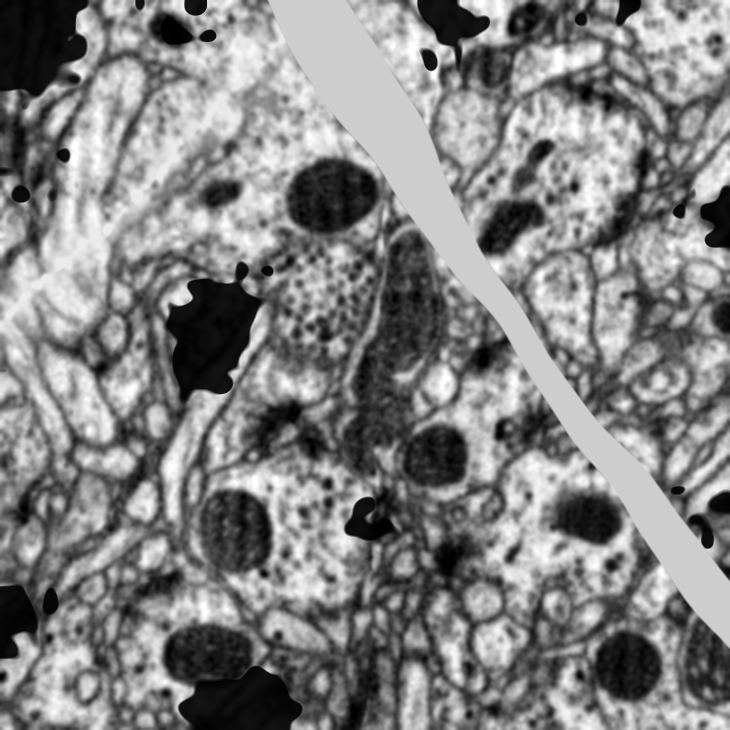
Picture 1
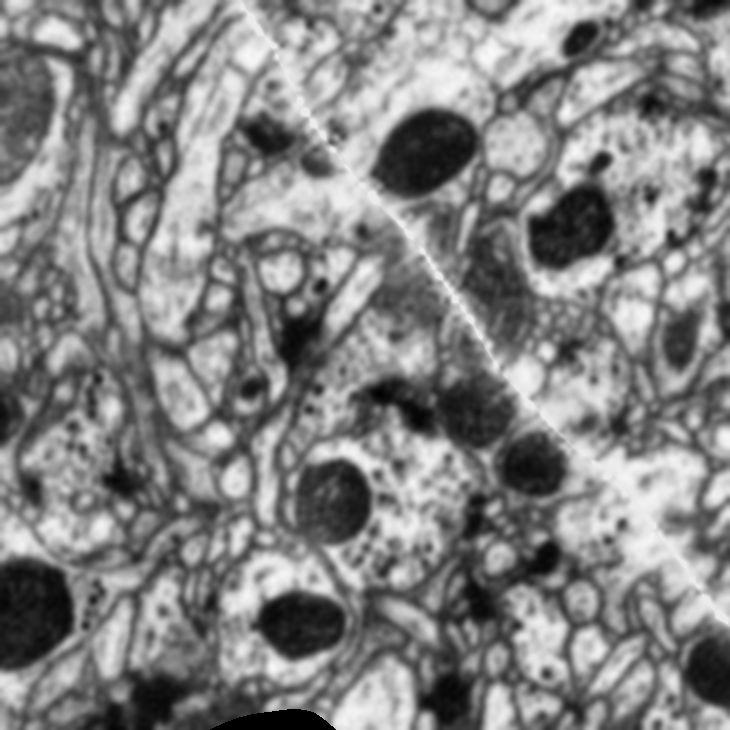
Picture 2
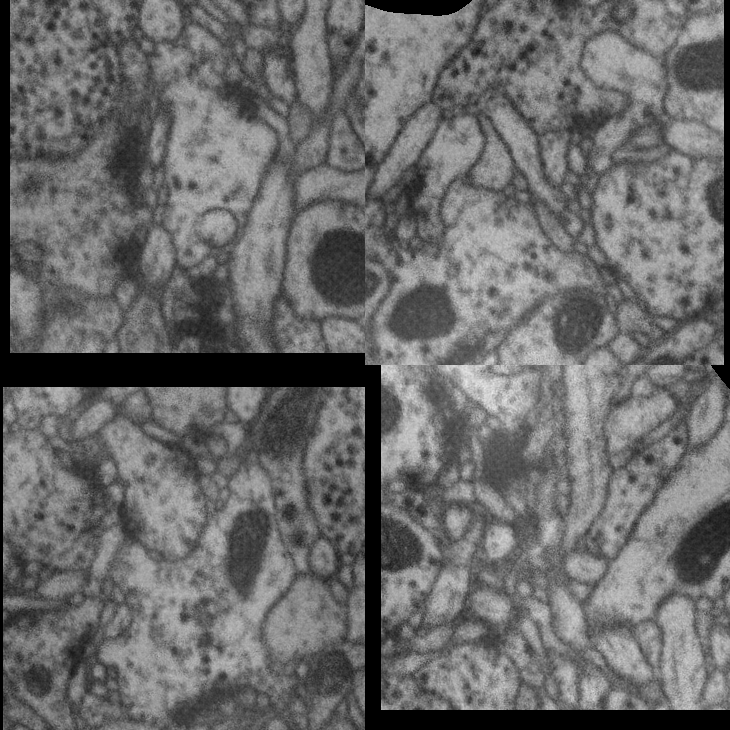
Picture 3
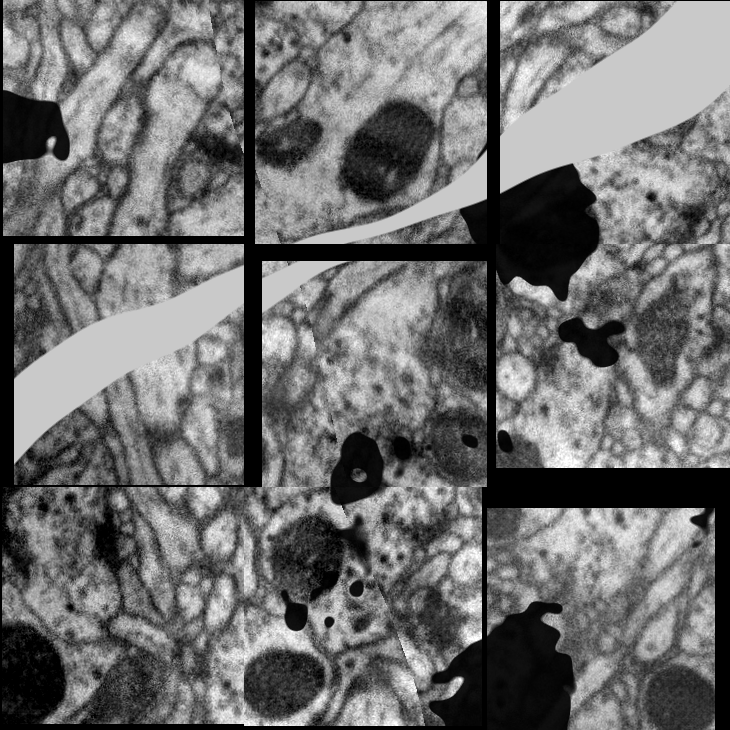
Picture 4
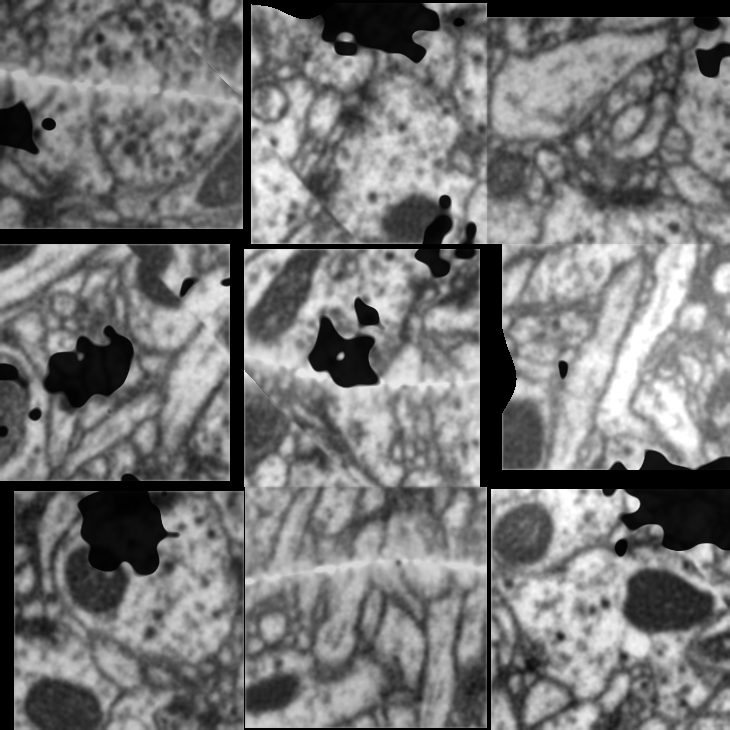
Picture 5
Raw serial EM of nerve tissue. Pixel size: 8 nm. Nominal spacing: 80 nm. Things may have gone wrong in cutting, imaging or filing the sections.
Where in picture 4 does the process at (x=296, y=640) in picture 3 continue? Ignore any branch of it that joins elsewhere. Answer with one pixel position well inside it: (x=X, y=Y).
(x=470, y=128)

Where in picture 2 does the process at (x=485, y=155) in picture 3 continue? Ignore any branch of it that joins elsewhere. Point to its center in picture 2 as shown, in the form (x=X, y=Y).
(x=582, y=600)

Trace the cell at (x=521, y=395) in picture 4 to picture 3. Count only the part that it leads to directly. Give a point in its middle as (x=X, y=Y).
(x=244, y=394)

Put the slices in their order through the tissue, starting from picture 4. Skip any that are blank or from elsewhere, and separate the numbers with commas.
4, 2, 1, 5, 3

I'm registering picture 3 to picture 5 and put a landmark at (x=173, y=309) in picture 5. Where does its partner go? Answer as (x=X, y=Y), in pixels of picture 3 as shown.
(x=329, y=236)

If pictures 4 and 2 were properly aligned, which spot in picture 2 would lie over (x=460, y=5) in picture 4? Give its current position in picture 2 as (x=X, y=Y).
(x=506, y=22)

